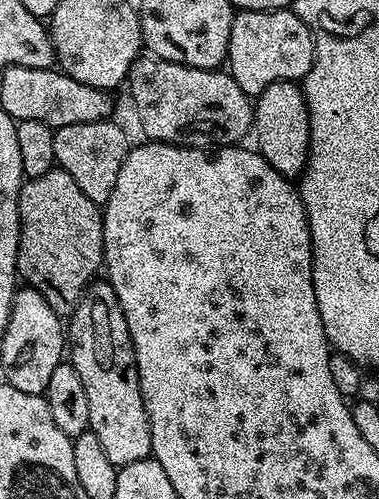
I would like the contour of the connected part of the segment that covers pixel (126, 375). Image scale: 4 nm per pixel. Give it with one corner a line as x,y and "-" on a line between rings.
97,279
85,289
84,297
66,325
66,349
74,371
78,371
78,379
82,379
82,387
86,387
90,406
89,430
98,435
110,463
119,467
149,460
152,436
140,390
134,347
118,295
114,295
114,287
107,280

